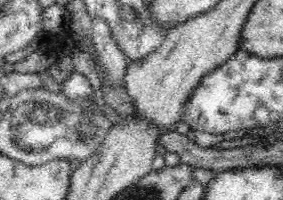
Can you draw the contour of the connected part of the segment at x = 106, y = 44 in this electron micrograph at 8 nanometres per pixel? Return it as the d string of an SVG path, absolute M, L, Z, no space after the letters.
M92 18L92 37L95 52L99 62L103 63L108 73L105 86L110 88L125 88L125 72L127 72L127 57L119 49L113 39L113 33L103 18Z

